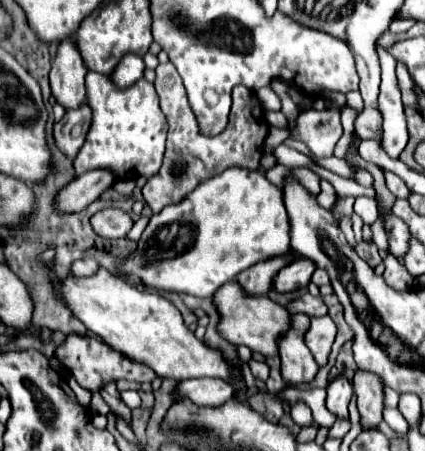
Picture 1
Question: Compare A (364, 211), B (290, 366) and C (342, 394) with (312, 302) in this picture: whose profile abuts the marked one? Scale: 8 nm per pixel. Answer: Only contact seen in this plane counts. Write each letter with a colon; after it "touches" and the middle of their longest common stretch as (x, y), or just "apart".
A: apart
B: touches (302, 312)
C: apart

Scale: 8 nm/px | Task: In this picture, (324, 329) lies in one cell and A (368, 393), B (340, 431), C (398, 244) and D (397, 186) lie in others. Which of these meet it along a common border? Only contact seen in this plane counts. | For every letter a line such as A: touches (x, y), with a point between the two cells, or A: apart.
A: apart
B: apart
C: apart
D: apart

